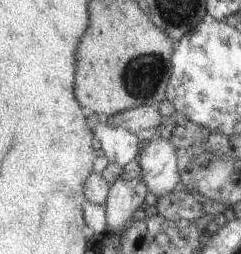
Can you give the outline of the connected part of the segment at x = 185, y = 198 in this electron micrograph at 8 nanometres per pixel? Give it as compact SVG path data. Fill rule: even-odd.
M176 188L167 197L161 197L157 200L157 214L171 219L172 221L180 221L187 219L190 221L196 221L201 218L208 218L207 214L203 211L202 203L181 188Z

